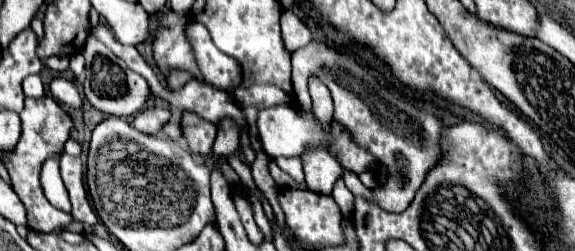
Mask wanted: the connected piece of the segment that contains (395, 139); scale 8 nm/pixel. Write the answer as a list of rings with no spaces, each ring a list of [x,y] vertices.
[[[310,41],[306,47],[294,51],[292,65],[294,81],[298,81],[298,85],[308,81],[312,75],[322,79],[334,99],[334,117],[338,117],[338,121],[342,121],[342,125],[352,131],[354,139],[366,145],[378,163],[386,167],[388,179],[376,189],[368,189],[366,201],[376,203],[388,213],[402,213],[408,209],[428,171],[434,169],[440,161],[440,137],[444,123],[436,115],[390,93],[374,79],[374,75],[370,75],[366,67],[354,61],[352,55],[326,47],[324,43]]]

